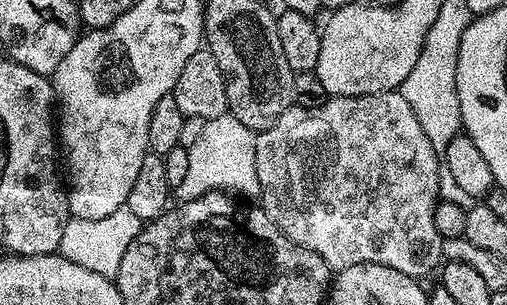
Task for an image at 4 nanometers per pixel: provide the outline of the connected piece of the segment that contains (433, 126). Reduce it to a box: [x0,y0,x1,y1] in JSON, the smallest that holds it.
[400,17,470,153]

